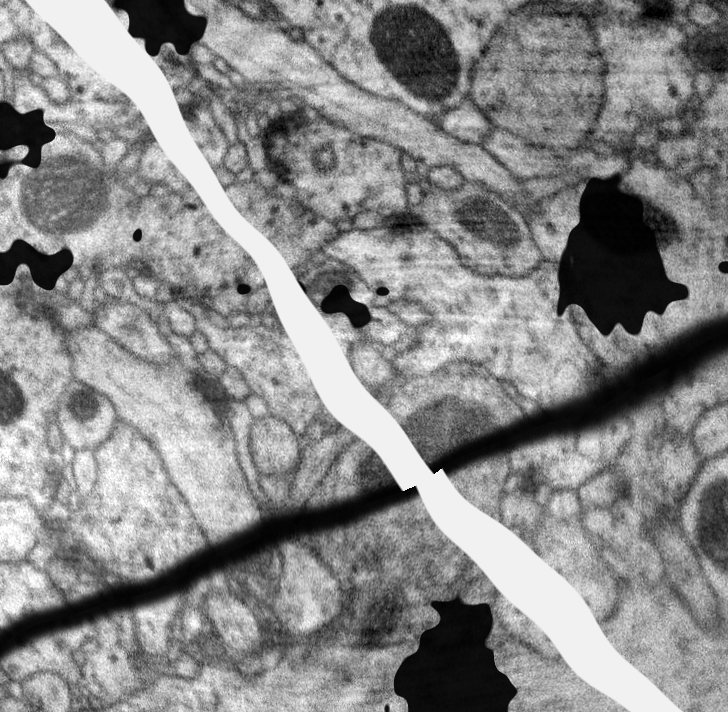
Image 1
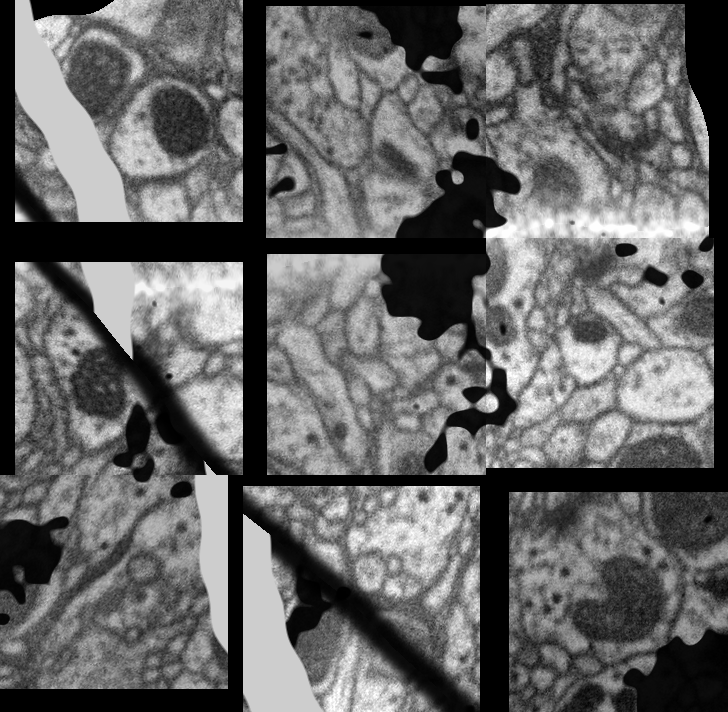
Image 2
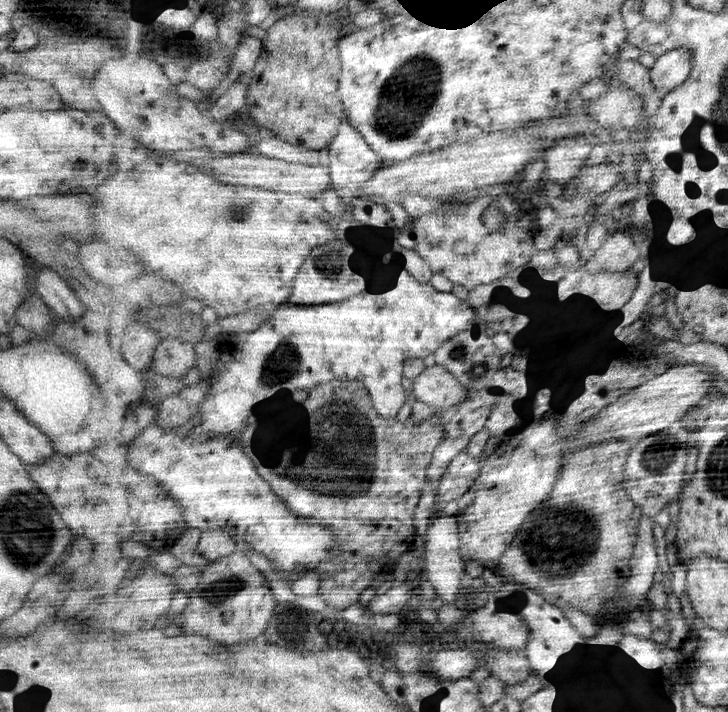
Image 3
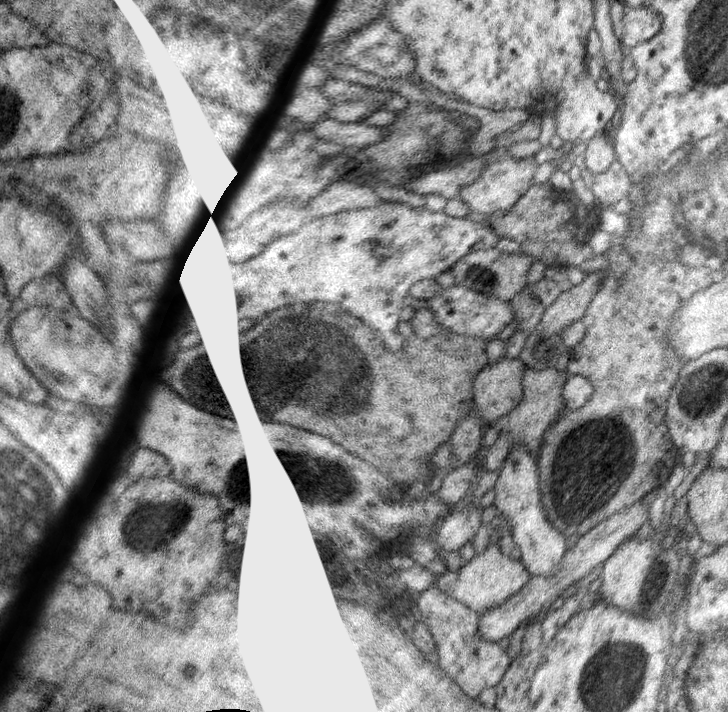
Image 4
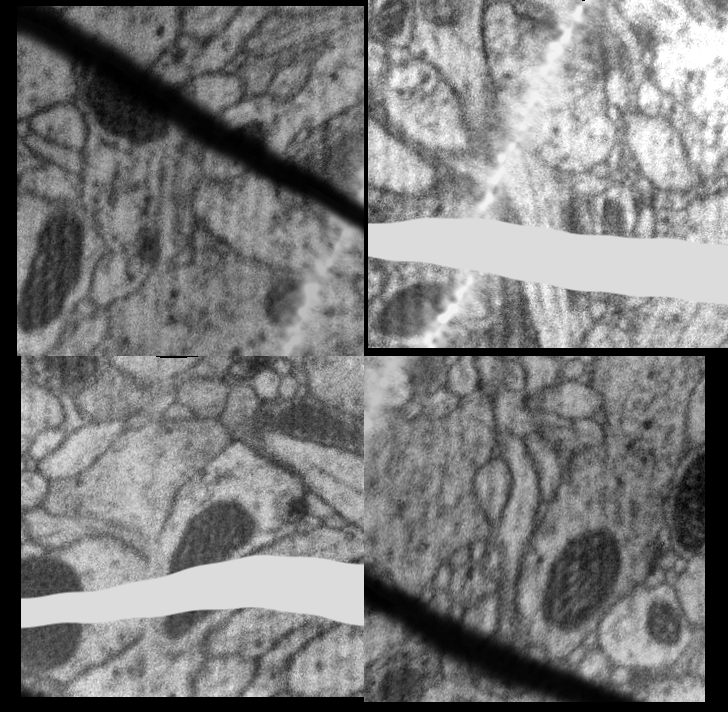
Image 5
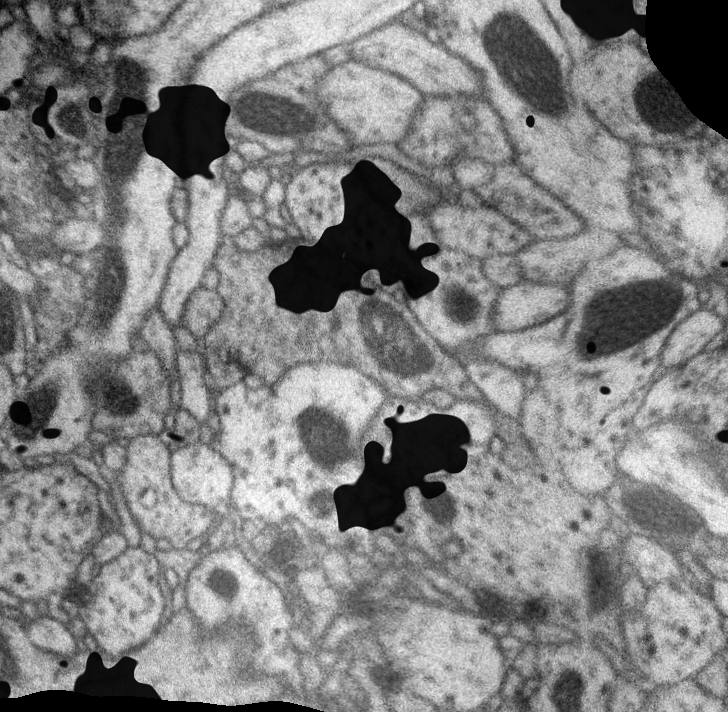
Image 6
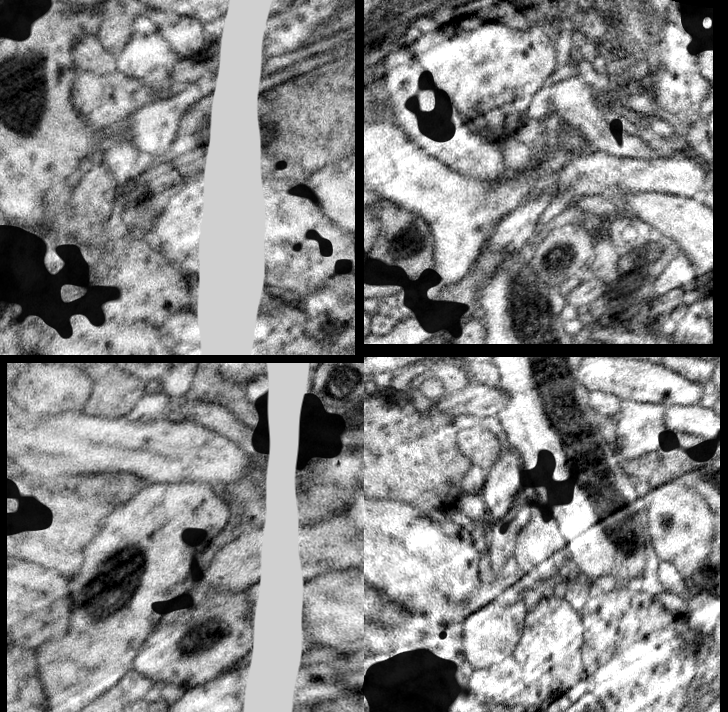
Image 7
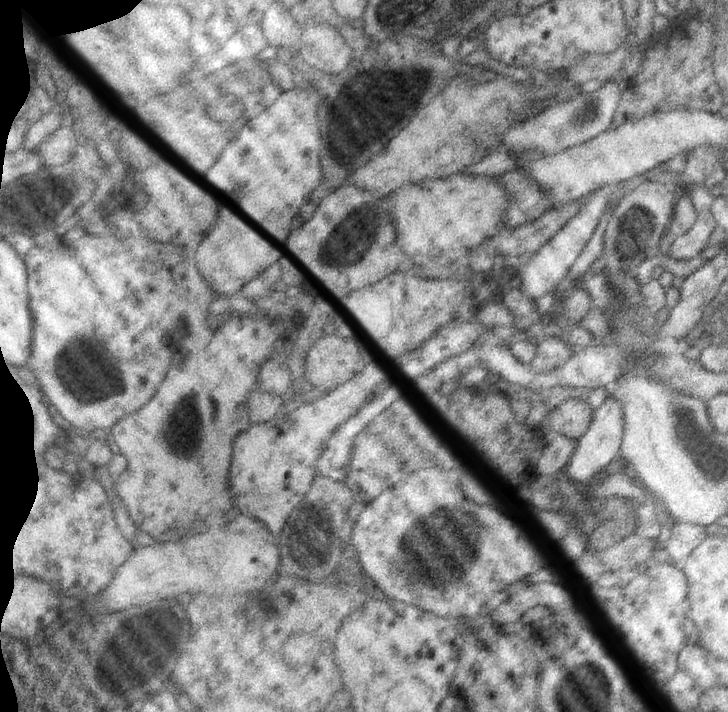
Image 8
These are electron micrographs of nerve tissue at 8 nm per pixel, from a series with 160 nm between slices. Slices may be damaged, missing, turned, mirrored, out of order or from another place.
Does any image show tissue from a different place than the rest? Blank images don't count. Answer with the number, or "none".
2

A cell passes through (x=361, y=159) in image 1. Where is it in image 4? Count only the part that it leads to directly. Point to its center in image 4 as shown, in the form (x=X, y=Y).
(x=502, y=184)

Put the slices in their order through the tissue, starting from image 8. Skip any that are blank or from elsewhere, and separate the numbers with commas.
8, 7, 6, 5, 4, 3, 1

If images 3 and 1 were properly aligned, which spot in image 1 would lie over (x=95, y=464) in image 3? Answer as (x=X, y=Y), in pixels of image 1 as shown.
(x=658, y=424)

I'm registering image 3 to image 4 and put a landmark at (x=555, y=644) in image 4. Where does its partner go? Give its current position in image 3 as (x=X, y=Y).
(x=549, y=694)

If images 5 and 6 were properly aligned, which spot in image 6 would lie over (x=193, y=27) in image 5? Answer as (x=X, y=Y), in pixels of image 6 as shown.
(x=523, y=163)

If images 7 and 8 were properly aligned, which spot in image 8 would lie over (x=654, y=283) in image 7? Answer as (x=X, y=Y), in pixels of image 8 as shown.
(x=727, y=242)

